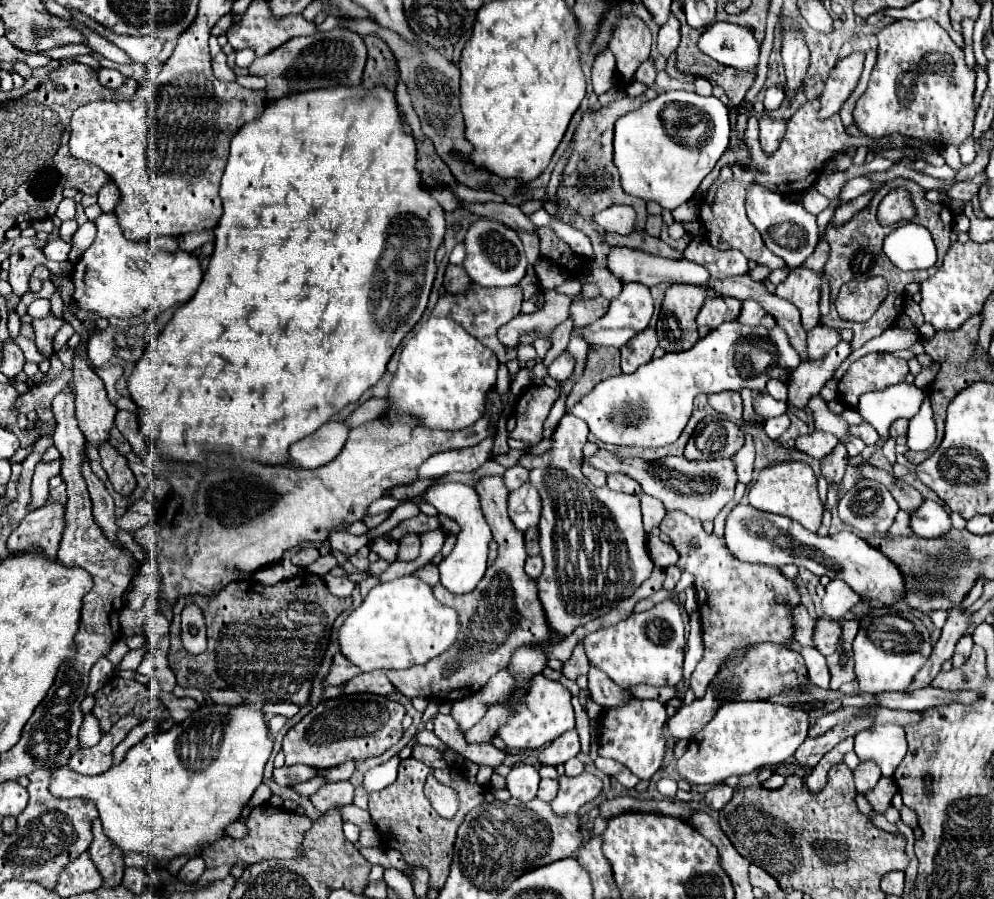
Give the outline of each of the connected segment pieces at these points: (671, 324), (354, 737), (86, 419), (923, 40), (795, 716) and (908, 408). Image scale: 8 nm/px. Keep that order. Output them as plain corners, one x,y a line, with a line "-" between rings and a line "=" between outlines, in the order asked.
671,285
657,319
659,347
667,353
691,349
699,335
695,317
705,301
705,291
693,285
=
373,693
341,695
335,699
321,701
315,709
311,709
299,723
295,723
287,731
283,739
285,765
303,763
315,769
329,769
319,765
337,767
345,761
377,757
403,737
403,727
401,727
403,717
405,717
405,707
399,701
391,701
389,697
381,697
=
79,355
73,361
73,379
69,387
75,391
75,415
85,439
99,447
109,439
117,409
109,403
101,377
=
933,19
895,21
877,33
879,55
867,91
857,99
853,117
867,137
901,133
935,143
941,153
947,145
959,147
973,131
975,71
967,67
963,49
=
771,701
725,703
689,741
687,753
677,761
677,773
695,785
715,785
731,775
741,777
765,765
785,763
807,739
809,727
809,713
799,707
783,707
=
897,383
883,391
861,395
855,411
877,429
877,433
883,437
881,443
885,443
889,439
889,425
901,417
911,419
919,411
923,397
925,393
915,385

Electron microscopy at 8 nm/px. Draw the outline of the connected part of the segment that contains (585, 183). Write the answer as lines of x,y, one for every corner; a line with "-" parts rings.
625,97
625,99
613,101
613,103
597,109
597,111
585,111
583,113
583,119
581,119
579,127
575,129
571,155
569,155
569,161
563,169
561,185
559,185
557,195
555,195
555,203
559,205
559,209
551,217
557,219
557,221
563,221
563,223
569,223
571,227
583,231
591,239
593,253
595,253
593,261
599,267
605,267
605,255
609,255
609,251
611,251
611,245
607,245
603,241
601,233
595,231
595,225
593,225
593,217
599,211
603,211
603,209
607,209
615,203
639,203
635,231
645,231
645,219
647,219
645,203
641,203
641,199
631,197
623,191
619,171
613,163
613,125
621,115
637,109
641,103
643,103
643,97
635,97
635,99

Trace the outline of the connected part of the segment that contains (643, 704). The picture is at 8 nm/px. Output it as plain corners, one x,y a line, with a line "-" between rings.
633,697
633,703
625,703
625,707
605,707
597,753
601,757
619,761
627,769
631,769
639,779
651,779
663,765
665,723
667,723
666,707
654,700
639,700

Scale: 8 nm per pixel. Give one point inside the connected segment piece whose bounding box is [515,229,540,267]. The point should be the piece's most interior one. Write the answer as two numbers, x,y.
531,243

